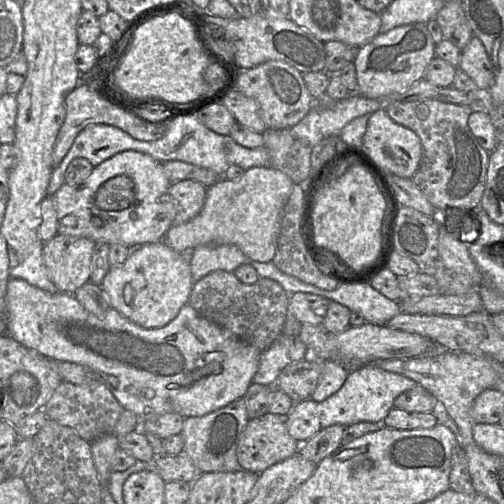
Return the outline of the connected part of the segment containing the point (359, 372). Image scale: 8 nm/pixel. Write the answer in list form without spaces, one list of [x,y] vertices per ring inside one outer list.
[[[366,364],[349,371],[343,386],[317,405],[317,414],[322,428],[334,424],[345,427],[358,422],[383,422],[394,400],[401,393],[412,390],[419,384],[401,374],[386,371],[375,364]]]

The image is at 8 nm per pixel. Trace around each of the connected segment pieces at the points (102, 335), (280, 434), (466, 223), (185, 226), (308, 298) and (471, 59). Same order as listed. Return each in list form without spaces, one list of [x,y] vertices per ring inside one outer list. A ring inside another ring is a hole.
[[[11,279],[7,284],[5,319],[6,334],[10,335],[26,348],[36,351],[46,358],[80,364],[86,367],[98,380],[107,386],[124,409],[132,411],[136,416],[138,416],[138,418],[151,417],[153,415],[161,415],[170,412],[177,413],[184,418],[200,417],[227,406],[231,402],[244,397],[250,384],[252,383],[253,376],[258,370],[260,356],[262,354],[262,351],[256,347],[239,339],[227,329],[201,316],[189,303],[185,304],[180,309],[178,315],[164,327],[148,329],[133,323],[114,308],[109,308],[103,318],[98,318],[88,312],[74,297],[74,295],[63,292],[49,293],[32,286],[22,279]]]
[[[266,413],[261,417],[249,419],[243,430],[236,449],[237,460],[242,469],[260,474],[268,467],[281,462],[300,449],[300,443],[296,441],[287,428],[288,415]]]
[[[449,207],[437,212],[437,220],[455,238],[467,245],[474,242],[480,234],[480,222],[473,210]]]
[[[273,167],[250,168],[237,181],[221,177],[207,187],[200,213],[186,223],[171,226],[162,242],[179,253],[201,245],[230,244],[254,261],[270,262],[276,252],[283,210],[293,184],[285,173]]]
[[[297,292],[290,294],[288,313],[301,323],[322,325],[331,301],[319,295]]]
[[[476,36],[461,51],[459,69],[473,79],[479,92],[487,92],[494,82],[491,61],[483,43]]]

